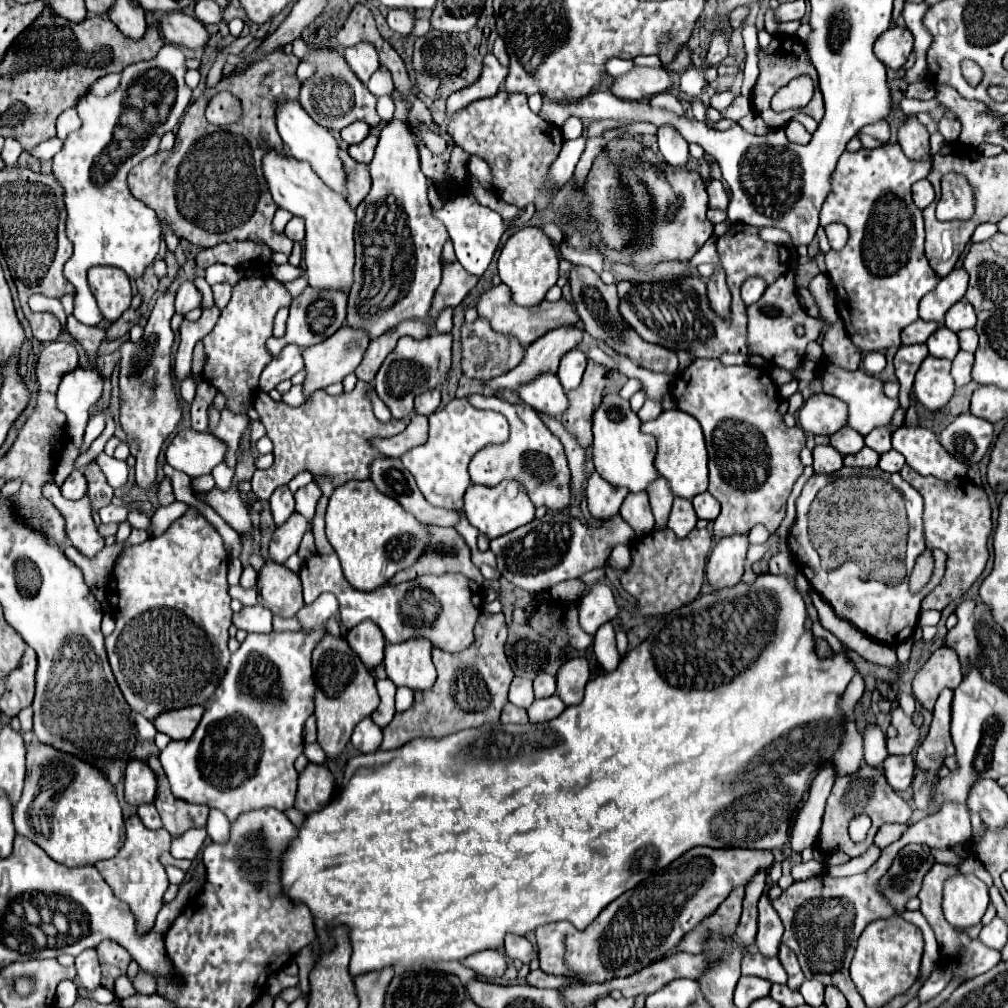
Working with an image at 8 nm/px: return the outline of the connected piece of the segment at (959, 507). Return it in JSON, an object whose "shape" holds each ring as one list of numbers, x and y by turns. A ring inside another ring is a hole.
{"shape":[[910,466,900,470,900,476,916,488,924,498,924,534,930,548,946,552,946,574,942,582,922,600,922,610,944,610,954,600,962,598,974,580,984,572,988,562,988,536,992,532,990,502,982,486,970,482,970,478,954,478,952,482,938,480,934,476,920,476]]}

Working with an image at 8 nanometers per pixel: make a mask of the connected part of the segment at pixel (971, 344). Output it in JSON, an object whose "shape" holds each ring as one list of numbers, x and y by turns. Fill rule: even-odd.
{"shape":[[962,330,962,332,958,332,958,338,960,338,960,348,962,350,976,352,976,346,978,346,976,330]]}

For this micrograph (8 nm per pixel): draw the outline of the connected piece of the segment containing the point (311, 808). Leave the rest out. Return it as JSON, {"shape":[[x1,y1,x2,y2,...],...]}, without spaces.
{"shape":[[308,764,298,778,296,808,304,814,322,810,334,792,334,776,324,764]]}

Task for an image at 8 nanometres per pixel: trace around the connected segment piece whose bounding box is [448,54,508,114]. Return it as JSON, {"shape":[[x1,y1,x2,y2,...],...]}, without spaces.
{"shape":[[486,54,484,60,482,60,482,74,480,74,480,78,474,84,450,94,450,98,448,98,448,114,458,112,462,106,468,106,470,102,474,102,478,98,494,96,500,90,506,74,508,74,508,68,502,66,496,60,494,54]]}

